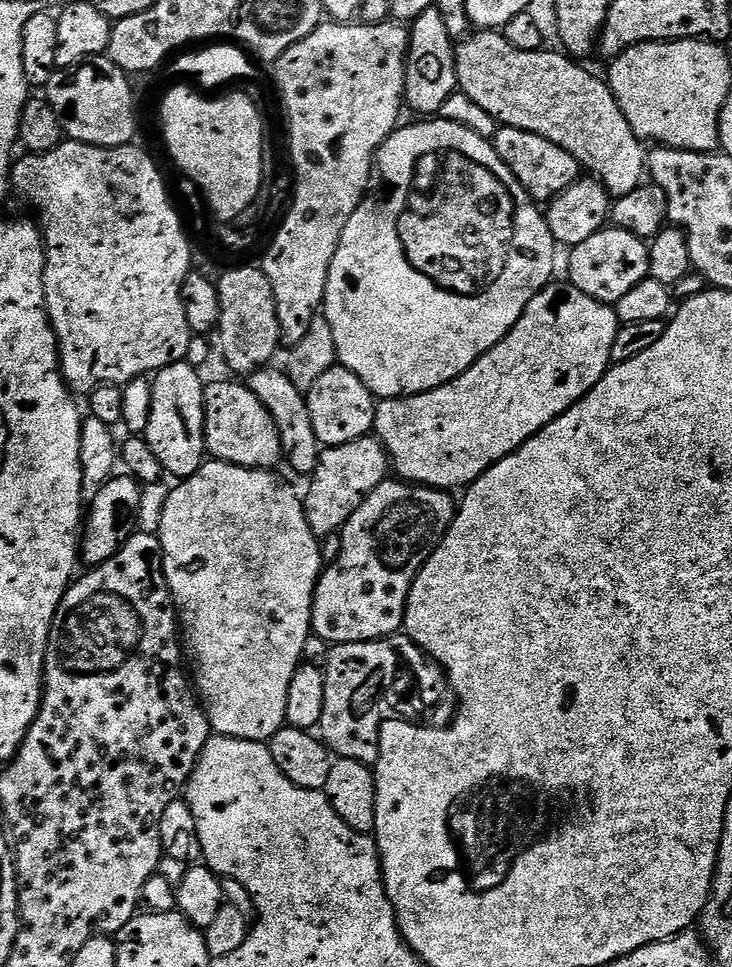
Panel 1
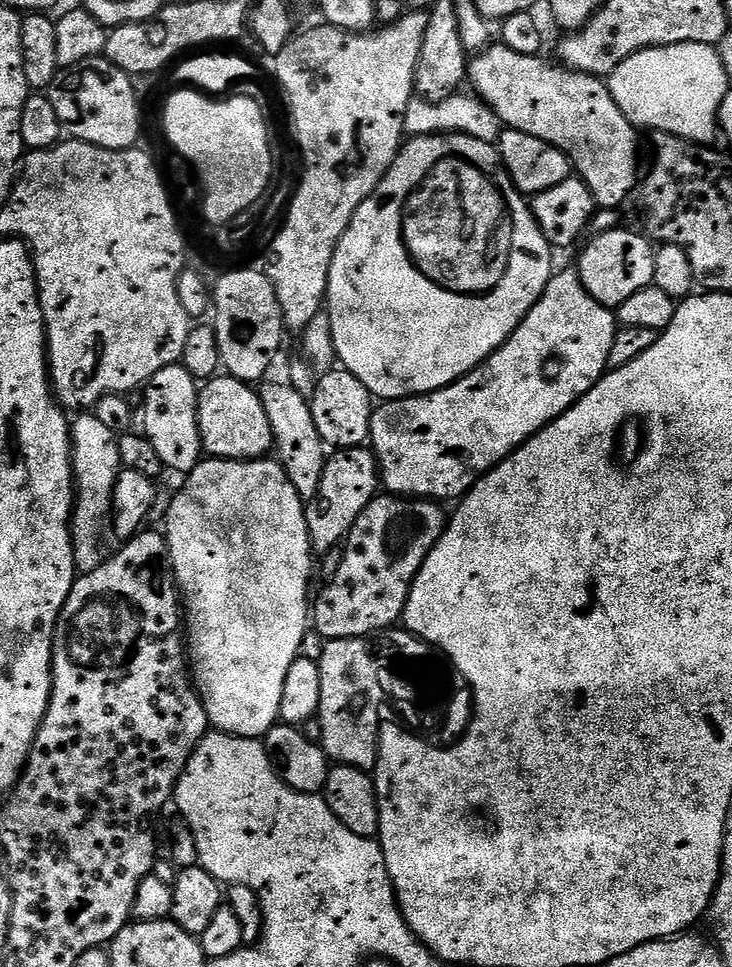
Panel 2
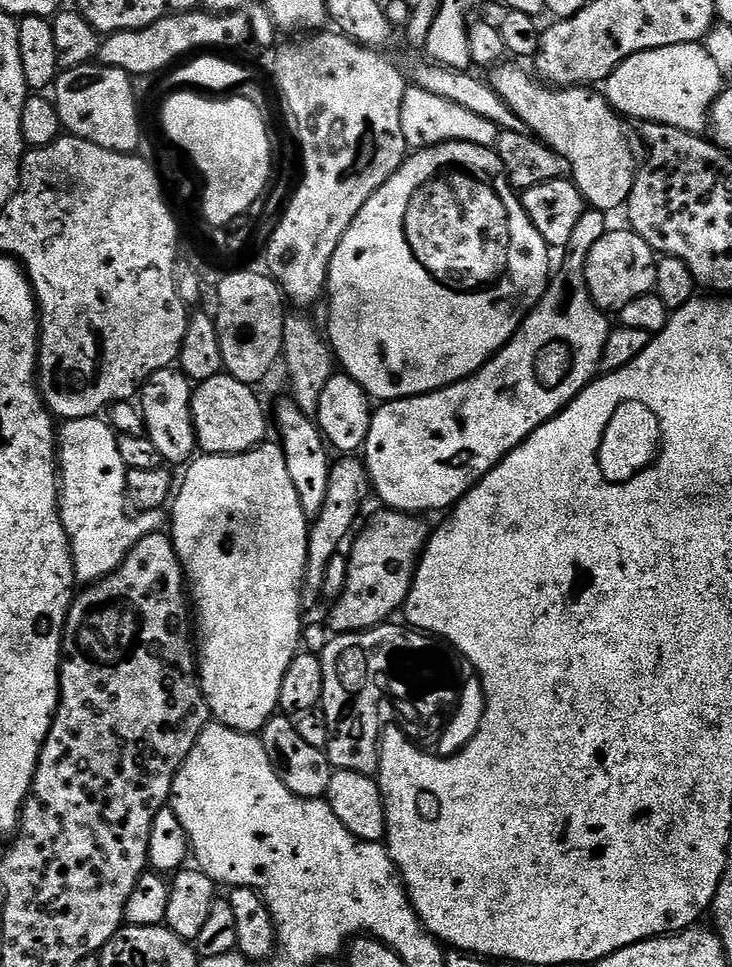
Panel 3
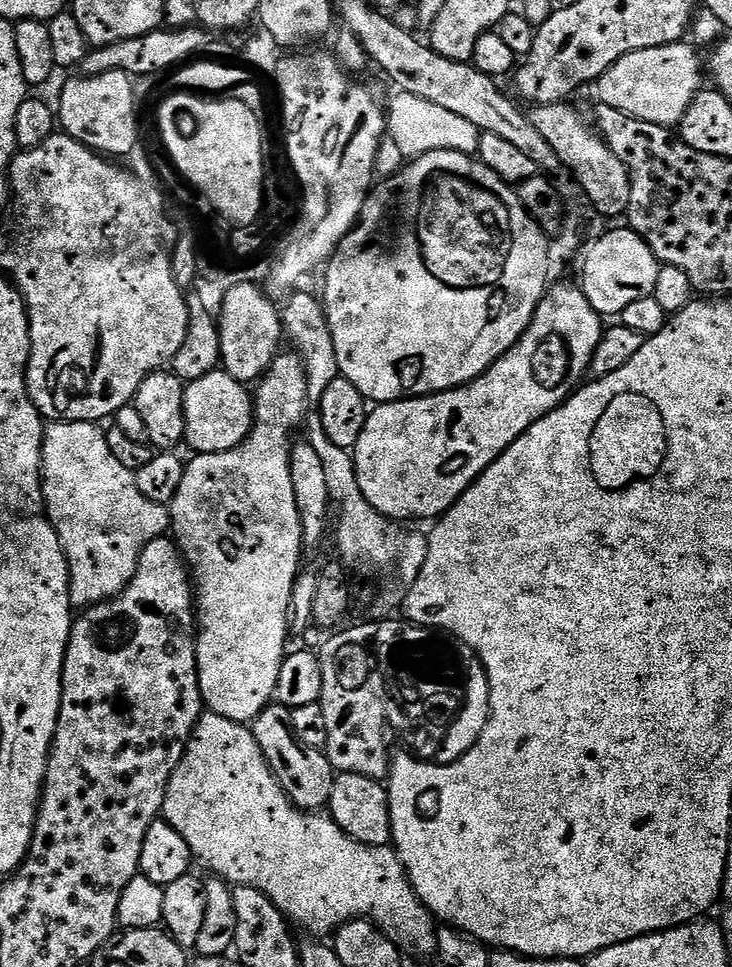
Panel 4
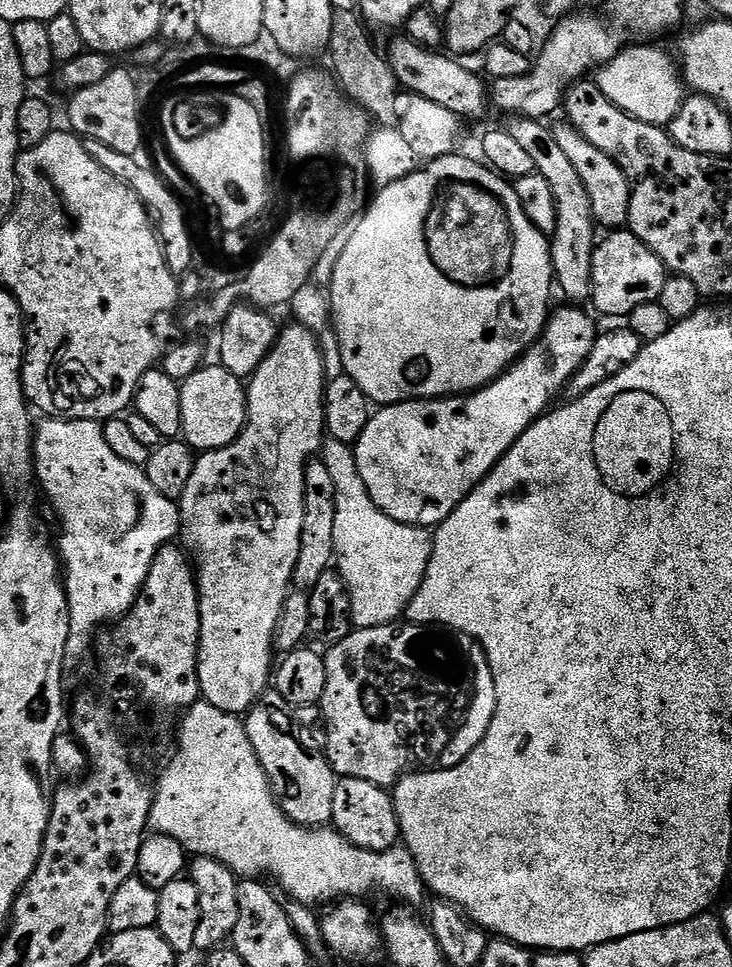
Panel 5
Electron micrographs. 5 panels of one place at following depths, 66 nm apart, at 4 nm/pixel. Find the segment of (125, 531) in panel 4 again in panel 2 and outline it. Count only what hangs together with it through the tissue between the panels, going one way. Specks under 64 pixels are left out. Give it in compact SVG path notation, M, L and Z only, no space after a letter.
M80 414L71 421L72 475L76 481L76 499L72 509L72 549L76 567L81 573L93 572L102 562L100 535L104 519L113 515L112 495L120 477L120 442L117 433L106 430L94 414Z

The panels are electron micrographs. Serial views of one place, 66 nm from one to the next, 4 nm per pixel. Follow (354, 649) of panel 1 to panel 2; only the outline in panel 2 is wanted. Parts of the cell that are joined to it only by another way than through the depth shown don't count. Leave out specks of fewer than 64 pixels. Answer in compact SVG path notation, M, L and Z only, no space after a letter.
M407 630L327 641L318 663L322 674L318 740L329 761L345 768L375 769L382 723L380 700L400 696L401 714L416 716L415 727L428 733L450 728L456 718L457 697L465 691L472 694L440 649Z

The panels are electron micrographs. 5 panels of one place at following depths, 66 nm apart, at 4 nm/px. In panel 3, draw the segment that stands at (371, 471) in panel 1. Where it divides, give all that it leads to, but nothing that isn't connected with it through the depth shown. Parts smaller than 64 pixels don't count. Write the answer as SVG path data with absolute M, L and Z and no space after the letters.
M348 454L340 458L340 461L337 459L333 463L330 470L330 486L326 490L326 502L320 513L311 521L308 530L308 561L304 571L304 587L302 589L305 601L321 595L326 566L329 565L330 558L344 548L342 547L344 539L346 539L346 544L349 537L353 535L354 529L357 527L356 515L359 514L360 507L364 504L364 495L369 495L369 492L370 481L368 471L364 469L363 459Z

